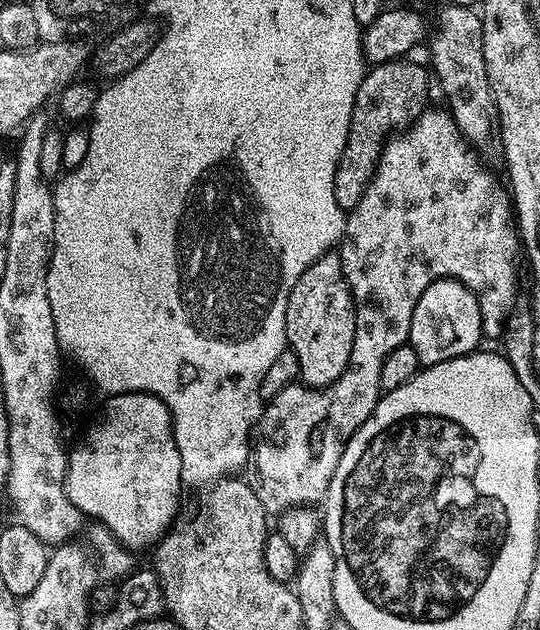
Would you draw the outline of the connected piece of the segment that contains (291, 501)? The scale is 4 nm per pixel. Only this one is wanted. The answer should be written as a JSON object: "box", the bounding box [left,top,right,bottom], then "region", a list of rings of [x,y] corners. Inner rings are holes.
{"box":[255,111,519,515],"region":[[[426,111],[422,113],[418,121],[400,135],[394,136],[386,144],[384,152],[381,153],[381,162],[377,165],[376,172],[373,173],[373,181],[365,189],[363,199],[359,201],[355,208],[348,210],[345,219],[345,236],[339,242],[339,252],[341,254],[341,266],[345,272],[345,282],[349,285],[349,290],[353,296],[353,310],[355,311],[355,343],[351,347],[351,359],[348,367],[331,383],[326,389],[311,389],[304,383],[294,383],[279,391],[274,398],[262,408],[261,416],[255,426],[255,461],[257,457],[257,473],[261,476],[261,485],[256,486],[257,498],[263,503],[266,514],[282,515],[289,510],[298,507],[313,507],[324,502],[325,492],[329,489],[329,481],[335,475],[335,467],[339,467],[339,459],[347,447],[347,443],[363,427],[365,420],[373,414],[377,402],[383,396],[383,390],[379,383],[379,374],[383,371],[383,359],[395,351],[395,347],[406,344],[409,339],[409,328],[411,327],[411,315],[415,311],[415,303],[419,303],[419,295],[431,287],[431,283],[452,279],[463,283],[477,297],[477,302],[481,308],[481,331],[486,338],[500,338],[501,331],[505,327],[505,318],[509,316],[511,308],[514,306],[513,295],[517,291],[515,279],[516,269],[513,267],[513,259],[519,253],[519,235],[514,229],[515,225],[511,214],[511,199],[501,185],[489,173],[480,157],[469,147],[469,142],[459,131],[459,127],[453,122],[452,116],[448,112],[432,113]]]}

